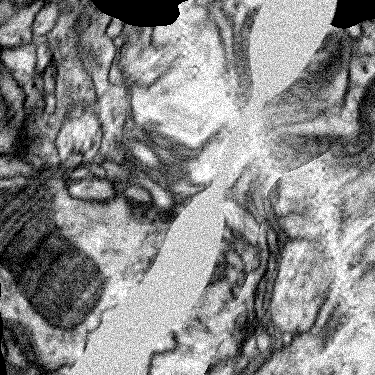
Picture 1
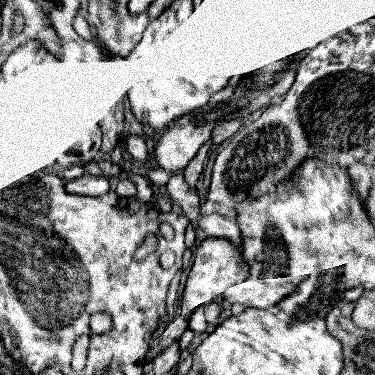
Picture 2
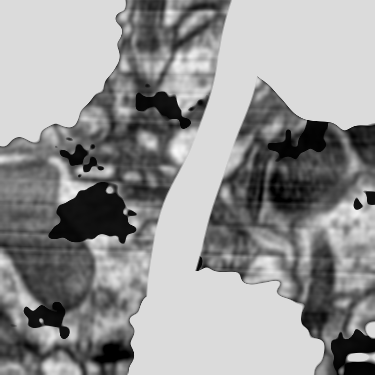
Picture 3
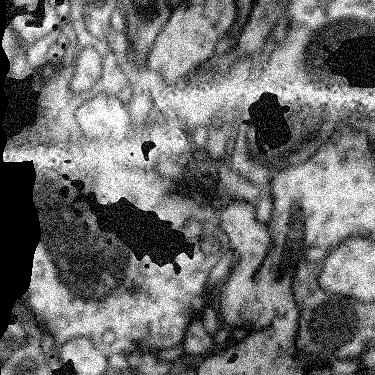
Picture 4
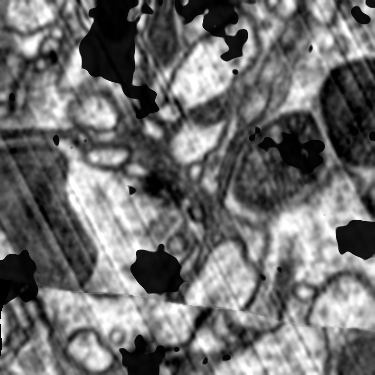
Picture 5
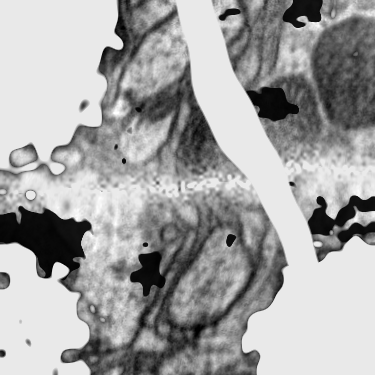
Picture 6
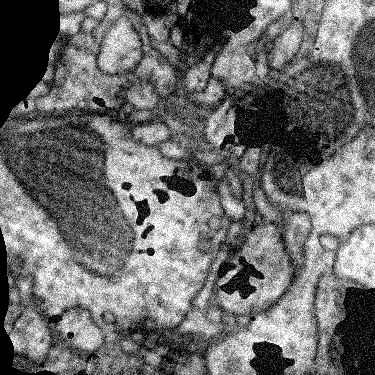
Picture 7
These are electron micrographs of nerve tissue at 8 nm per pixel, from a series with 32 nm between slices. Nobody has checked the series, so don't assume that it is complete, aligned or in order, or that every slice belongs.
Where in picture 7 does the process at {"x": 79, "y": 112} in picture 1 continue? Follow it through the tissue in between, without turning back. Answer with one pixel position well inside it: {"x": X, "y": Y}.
{"x": 141, "y": 96}

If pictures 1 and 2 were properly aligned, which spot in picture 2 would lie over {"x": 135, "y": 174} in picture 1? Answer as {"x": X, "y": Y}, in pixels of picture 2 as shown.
{"x": 130, "y": 172}

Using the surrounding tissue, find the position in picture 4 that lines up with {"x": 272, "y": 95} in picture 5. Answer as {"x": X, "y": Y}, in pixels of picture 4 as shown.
{"x": 255, "y": 59}

